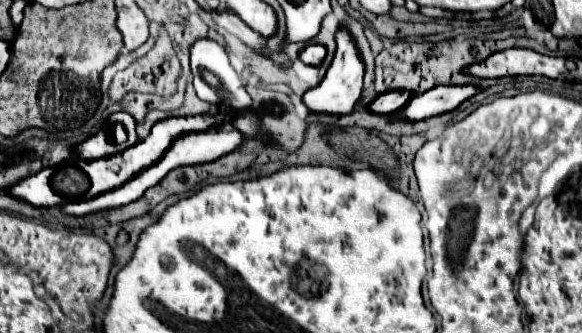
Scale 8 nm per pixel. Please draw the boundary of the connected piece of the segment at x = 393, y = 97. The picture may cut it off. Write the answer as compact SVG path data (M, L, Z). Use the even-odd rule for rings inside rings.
M384 92L384 94L376 96L366 108L370 112L378 112L378 114L394 114L400 108L404 108L410 98L412 98L410 92Z

